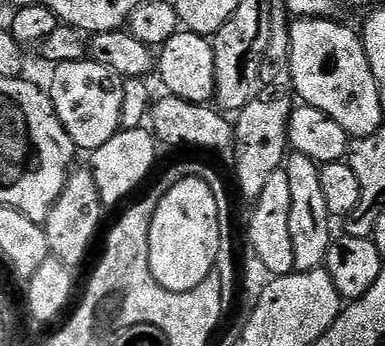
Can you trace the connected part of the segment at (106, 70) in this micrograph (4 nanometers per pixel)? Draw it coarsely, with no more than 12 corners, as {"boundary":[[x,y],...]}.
{"boundary":[[86,57],[58,63],[53,108],[74,148],[122,130],[125,80]]}

